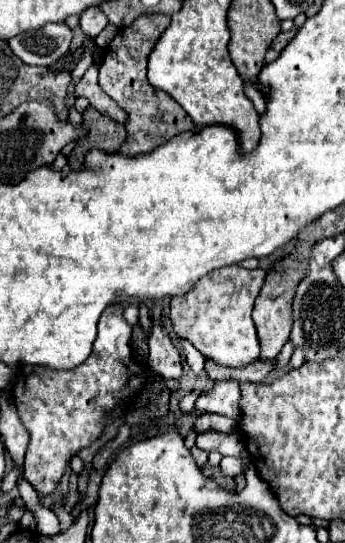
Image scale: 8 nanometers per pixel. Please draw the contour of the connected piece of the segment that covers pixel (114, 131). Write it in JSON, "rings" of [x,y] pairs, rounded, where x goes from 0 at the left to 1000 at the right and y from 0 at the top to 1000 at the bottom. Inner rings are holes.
{"rings":[[[258,195],[241,206],[241,228],[258,243],[217,262],[217,273],[194,291],[206,313],[235,309],[241,291],[264,273],[287,273],[287,276],[304,276],[316,284],[333,284],[339,273],[357,269],[362,254],[368,254],[368,243],[362,243],[357,228],[322,221],[316,214],[287,210],[270,195]]]}

